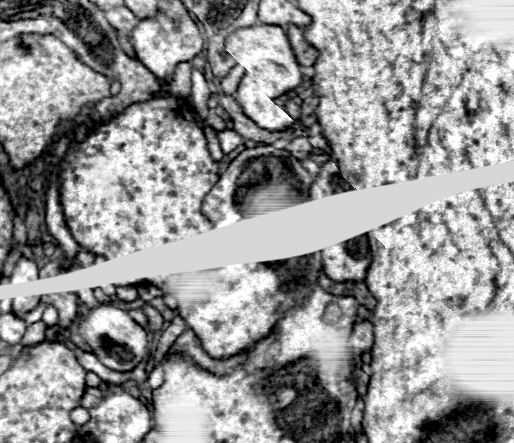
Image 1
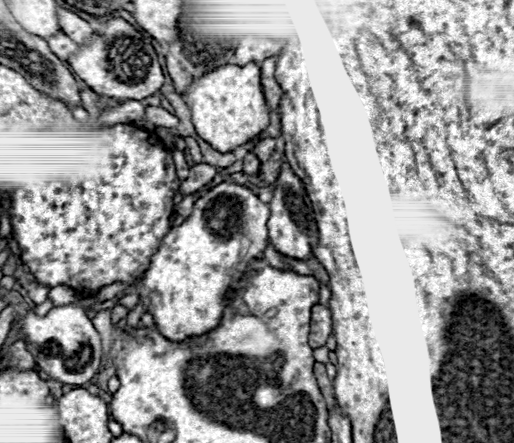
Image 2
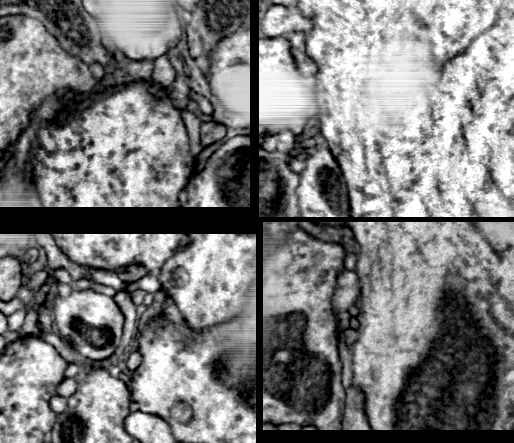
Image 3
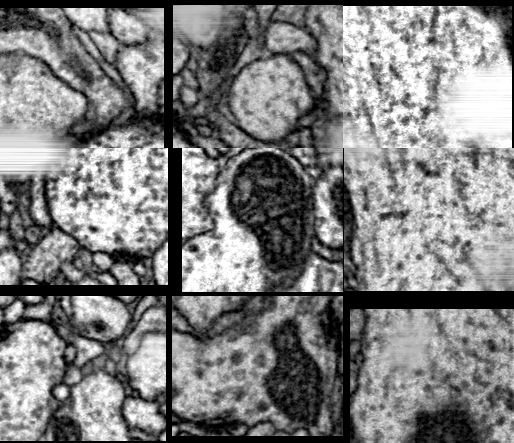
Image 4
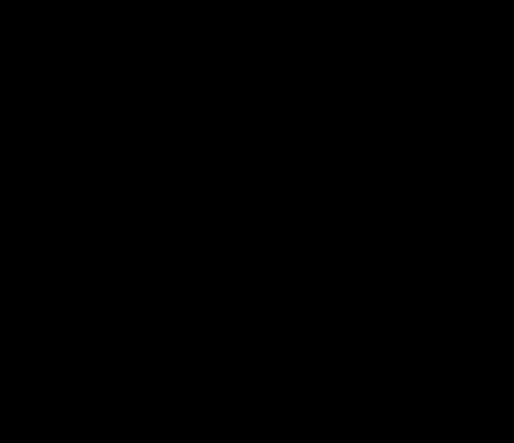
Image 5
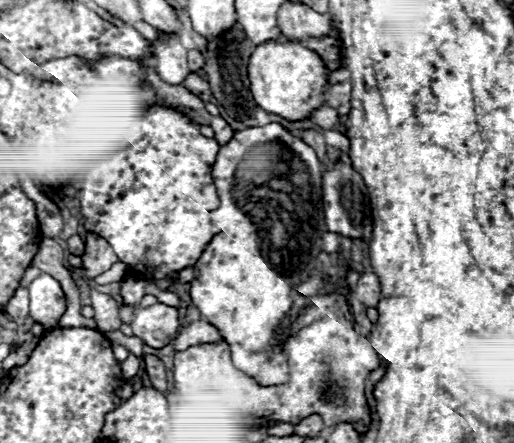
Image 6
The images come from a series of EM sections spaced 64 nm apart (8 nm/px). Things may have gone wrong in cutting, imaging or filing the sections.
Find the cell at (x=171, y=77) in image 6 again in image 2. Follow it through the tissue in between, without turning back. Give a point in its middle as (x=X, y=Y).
(x=121, y=66)

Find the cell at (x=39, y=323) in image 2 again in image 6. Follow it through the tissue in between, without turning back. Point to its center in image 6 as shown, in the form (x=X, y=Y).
(x=157, y=325)

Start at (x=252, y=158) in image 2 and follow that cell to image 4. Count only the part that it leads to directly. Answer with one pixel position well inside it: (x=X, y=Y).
(x=305, y=152)

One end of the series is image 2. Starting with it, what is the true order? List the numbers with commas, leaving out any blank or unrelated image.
2, 3, 1, 4, 6

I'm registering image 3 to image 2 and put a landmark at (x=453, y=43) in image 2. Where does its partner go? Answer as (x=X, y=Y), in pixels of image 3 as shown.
(x=441, y=28)

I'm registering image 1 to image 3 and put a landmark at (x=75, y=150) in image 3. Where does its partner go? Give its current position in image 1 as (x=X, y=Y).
(x=96, y=161)

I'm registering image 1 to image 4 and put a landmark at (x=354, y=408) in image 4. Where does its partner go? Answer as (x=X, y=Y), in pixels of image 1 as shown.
(x=364, y=421)

